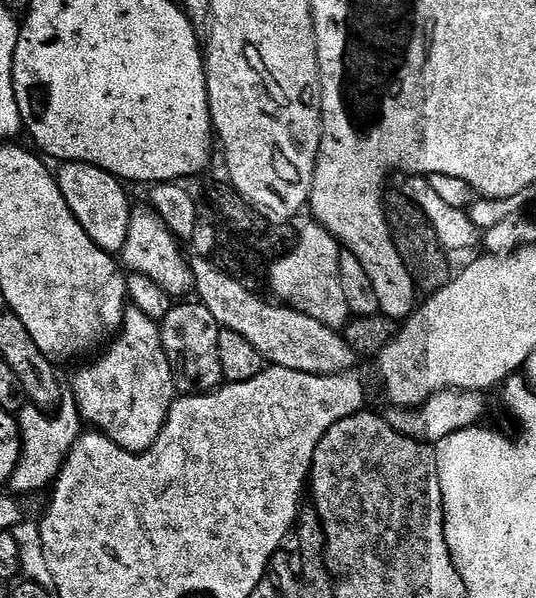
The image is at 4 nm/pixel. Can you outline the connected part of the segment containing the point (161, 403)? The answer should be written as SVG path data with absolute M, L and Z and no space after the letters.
M126 308L125 321L101 355L98 361L83 366L73 377L77 409L89 424L86 426L127 451L146 453L155 439L159 439L159 431L165 425L175 400L175 374L161 346L158 322L139 309Z

